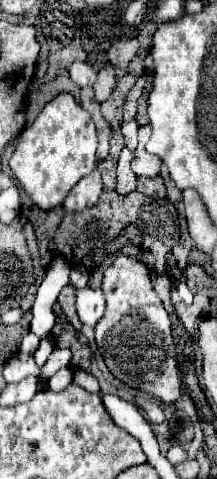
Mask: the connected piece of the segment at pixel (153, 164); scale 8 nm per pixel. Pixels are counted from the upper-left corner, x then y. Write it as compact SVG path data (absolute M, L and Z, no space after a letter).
M140 126L138 130L138 148L134 150L134 160L132 160L132 170L136 176L146 176L154 178L160 174L160 164L162 160L150 152L146 152L146 142L150 138L150 126Z

